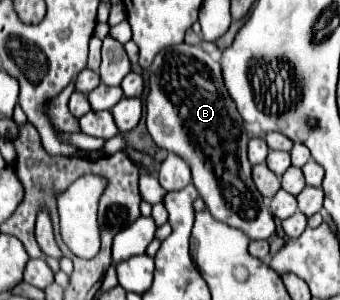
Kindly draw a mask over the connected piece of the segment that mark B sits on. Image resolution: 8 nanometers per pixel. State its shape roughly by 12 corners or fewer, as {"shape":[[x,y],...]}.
{"shape":[[176,44],[148,68],[146,128],[214,218],[268,240],[220,64]]}

